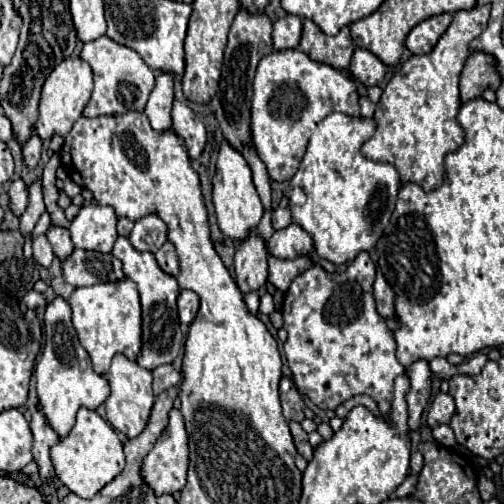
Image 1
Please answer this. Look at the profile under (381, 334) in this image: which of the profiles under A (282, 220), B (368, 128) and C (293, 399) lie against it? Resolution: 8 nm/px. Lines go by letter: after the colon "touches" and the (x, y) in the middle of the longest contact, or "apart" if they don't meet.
A: apart
B: touches (356, 255)
C: touches (295, 386)

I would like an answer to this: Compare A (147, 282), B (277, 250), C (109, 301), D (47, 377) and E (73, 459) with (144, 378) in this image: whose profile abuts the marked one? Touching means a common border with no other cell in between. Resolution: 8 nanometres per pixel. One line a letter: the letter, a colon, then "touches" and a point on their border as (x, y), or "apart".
A: touches (143, 367)
B: apart
C: touches (124, 355)
D: touches (109, 388)
E: touches (114, 428)

